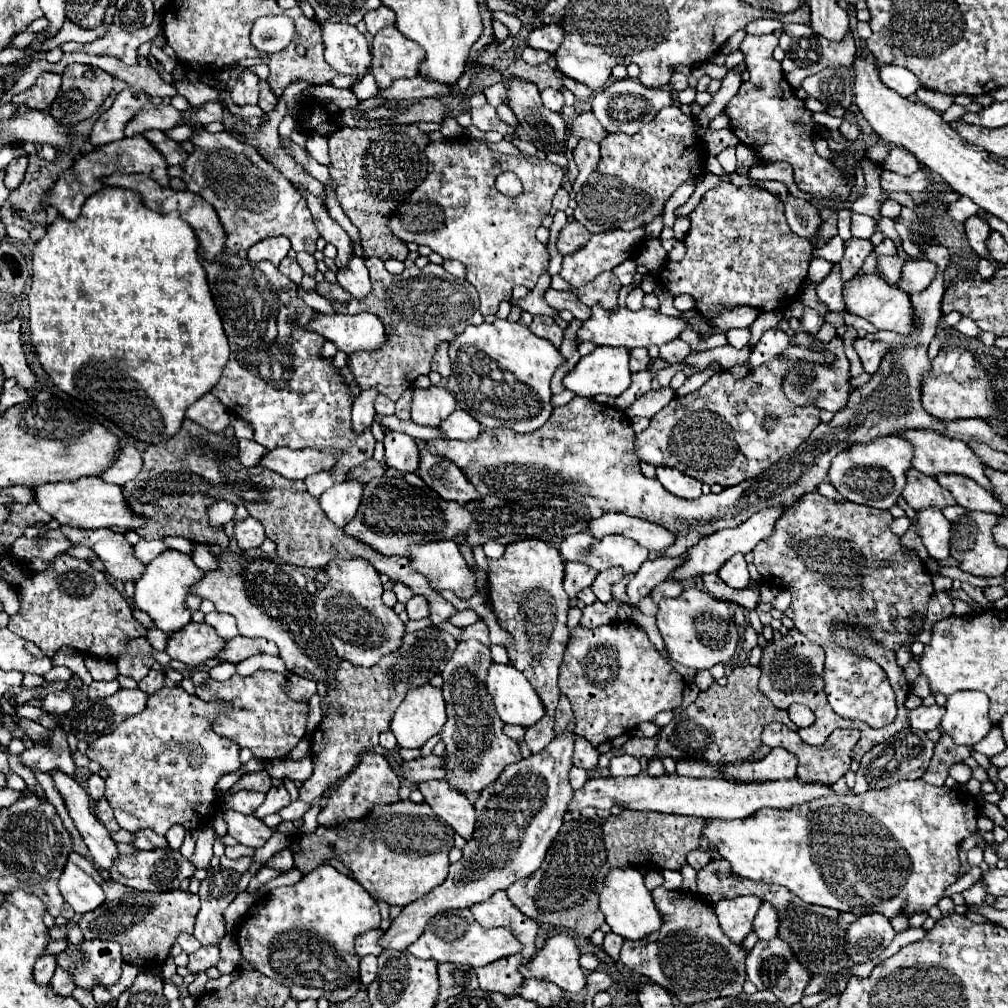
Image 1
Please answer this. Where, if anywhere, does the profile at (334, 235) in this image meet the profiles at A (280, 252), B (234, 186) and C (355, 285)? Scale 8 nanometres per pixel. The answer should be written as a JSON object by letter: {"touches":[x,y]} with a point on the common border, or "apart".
{"A":"apart","B":{"touches":[308,209]},"C":{"touches":[347,263]}}

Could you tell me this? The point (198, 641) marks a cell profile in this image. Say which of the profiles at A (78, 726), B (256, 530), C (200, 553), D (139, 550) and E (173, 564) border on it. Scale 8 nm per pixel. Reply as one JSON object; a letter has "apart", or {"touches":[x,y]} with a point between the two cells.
{"A":"apart","B":"apart","C":"apart","D":"apart","E":{"touches":[180,629]}}

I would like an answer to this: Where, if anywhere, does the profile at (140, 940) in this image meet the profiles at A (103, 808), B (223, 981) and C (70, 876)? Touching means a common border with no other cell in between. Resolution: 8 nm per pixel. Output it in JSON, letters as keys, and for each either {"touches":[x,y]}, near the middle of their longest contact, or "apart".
{"A":"apart","B":"apart","C":{"touches":[100,904]}}

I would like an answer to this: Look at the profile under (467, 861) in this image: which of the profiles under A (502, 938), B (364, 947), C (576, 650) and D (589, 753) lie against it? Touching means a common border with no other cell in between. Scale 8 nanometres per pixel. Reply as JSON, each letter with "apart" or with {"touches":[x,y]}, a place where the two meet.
{"A":{"touches":[433,917]},"B":{"touches":[379,939]},"C":{"touches":[574,725]},"D":{"touches":[573,750]}}

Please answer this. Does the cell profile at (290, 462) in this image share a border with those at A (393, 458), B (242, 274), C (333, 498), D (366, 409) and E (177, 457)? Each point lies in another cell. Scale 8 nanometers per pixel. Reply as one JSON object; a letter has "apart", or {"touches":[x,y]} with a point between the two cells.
{"A":"apart","B":{"touches":[314,449]},"C":"apart","D":"apart","E":{"touches":[279,473]}}

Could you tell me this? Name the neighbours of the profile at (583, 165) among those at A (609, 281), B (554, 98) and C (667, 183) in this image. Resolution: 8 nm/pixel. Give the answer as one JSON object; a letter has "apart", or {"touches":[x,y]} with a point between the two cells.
{"A":"apart","B":"apart","C":{"touches":[594,170]}}

